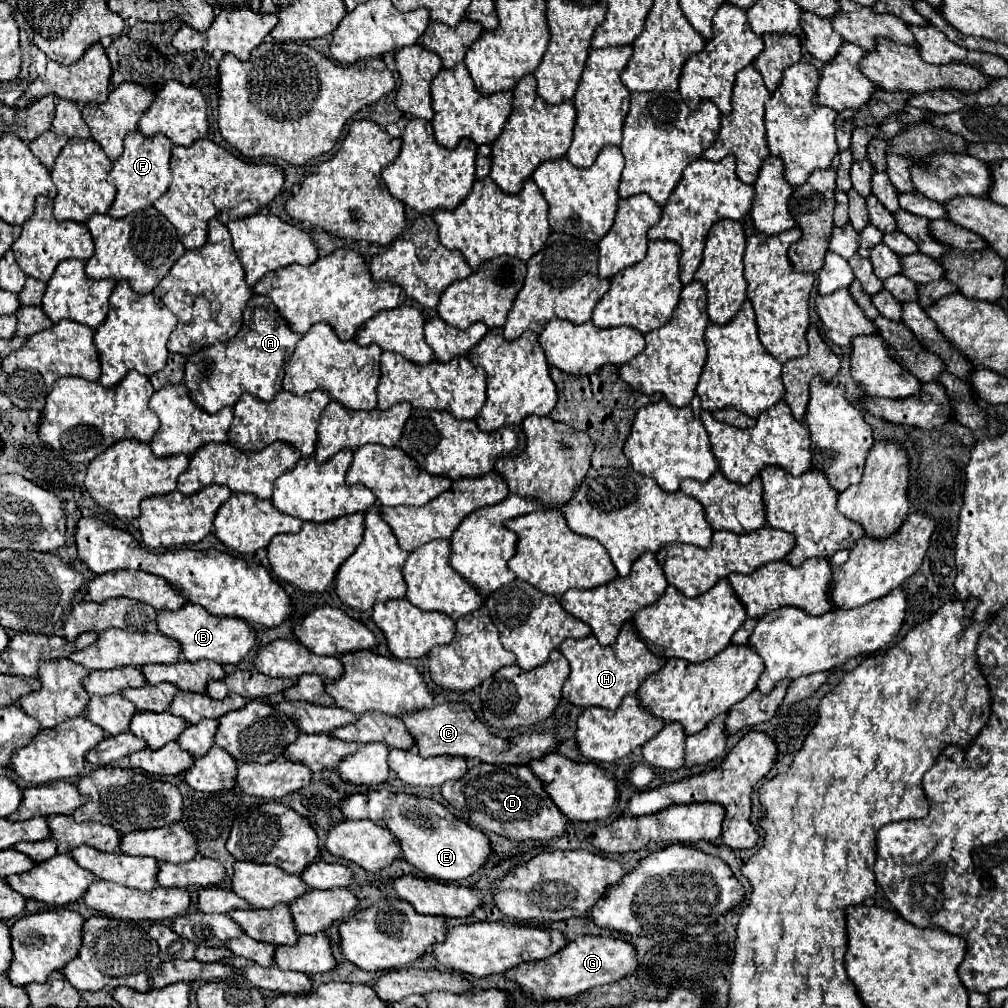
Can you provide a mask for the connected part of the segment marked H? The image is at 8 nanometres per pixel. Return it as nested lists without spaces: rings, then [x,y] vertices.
[[[631,622],[623,624],[617,642],[613,646],[601,646],[595,636],[585,636],[579,640],[565,640],[559,650],[571,664],[571,674],[565,680],[563,686],[563,698],[567,698],[575,706],[599,706],[607,710],[615,710],[621,700],[627,694],[633,694],[639,690],[641,682],[651,674],[657,672],[665,660],[657,654],[653,654],[641,636],[637,636],[637,630]]]

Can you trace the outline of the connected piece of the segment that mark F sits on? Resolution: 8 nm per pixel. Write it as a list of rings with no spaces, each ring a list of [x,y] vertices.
[[[139,130],[129,132],[125,138],[125,150],[123,154],[113,162],[113,168],[109,172],[111,182],[117,188],[115,202],[109,210],[109,216],[113,218],[123,218],[135,210],[145,210],[149,208],[163,192],[167,192],[171,184],[171,170],[169,170],[169,158],[171,158],[171,140],[165,136],[151,136],[143,138]]]

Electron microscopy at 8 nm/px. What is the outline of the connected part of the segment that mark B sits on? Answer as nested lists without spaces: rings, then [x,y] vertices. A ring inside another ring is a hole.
[[[187,602],[183,608],[179,608],[175,612],[169,612],[169,610],[159,612],[157,622],[159,622],[161,634],[181,642],[183,656],[187,662],[197,662],[197,660],[209,658],[219,664],[237,664],[255,648],[255,642],[257,642],[257,634],[247,620],[235,620],[235,618],[227,618],[227,616],[223,616],[223,620],[219,620],[219,616],[211,616],[209,612],[205,612],[203,608],[199,608],[197,604],[191,604],[191,602]]]

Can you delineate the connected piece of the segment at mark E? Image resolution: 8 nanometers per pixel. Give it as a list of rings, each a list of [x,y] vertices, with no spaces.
[[[371,790],[363,794],[353,794],[343,800],[341,806],[345,818],[351,820],[373,820],[381,826],[387,826],[395,838],[401,842],[403,858],[425,872],[431,878],[455,882],[469,878],[481,870],[489,856],[493,854],[491,840],[479,830],[467,824],[465,820],[453,816],[445,806],[433,798],[419,798],[411,794],[393,794],[387,790]]]

